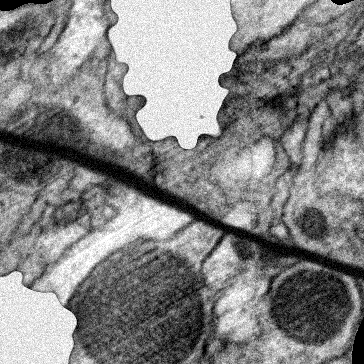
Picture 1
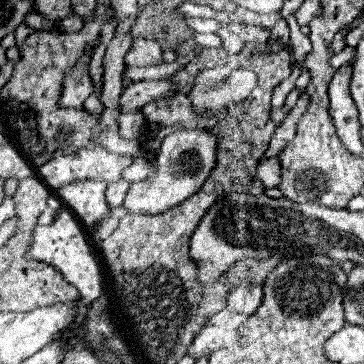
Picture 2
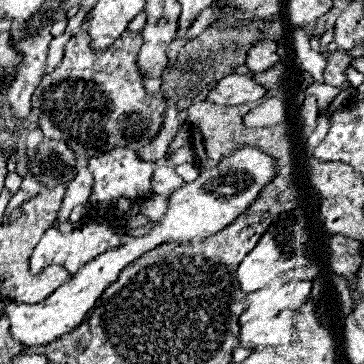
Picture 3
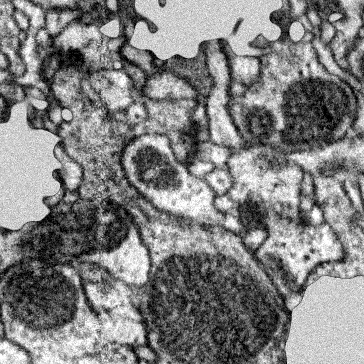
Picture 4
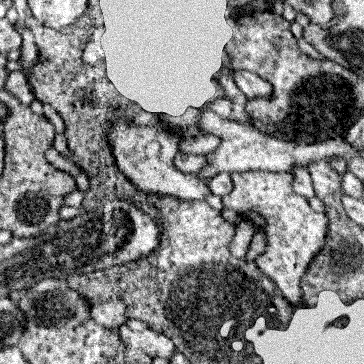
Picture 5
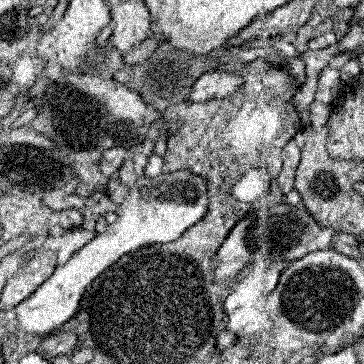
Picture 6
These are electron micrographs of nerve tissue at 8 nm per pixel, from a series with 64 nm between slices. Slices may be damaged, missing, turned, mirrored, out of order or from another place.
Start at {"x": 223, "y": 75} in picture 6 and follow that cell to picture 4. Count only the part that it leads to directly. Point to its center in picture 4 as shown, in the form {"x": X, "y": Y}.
{"x": 165, "y": 86}

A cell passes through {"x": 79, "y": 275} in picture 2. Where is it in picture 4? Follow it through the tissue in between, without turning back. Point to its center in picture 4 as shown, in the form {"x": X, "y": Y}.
{"x": 272, "y": 194}

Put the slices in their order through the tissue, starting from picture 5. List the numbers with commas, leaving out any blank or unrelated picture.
5, 2, 4, 3, 1, 6

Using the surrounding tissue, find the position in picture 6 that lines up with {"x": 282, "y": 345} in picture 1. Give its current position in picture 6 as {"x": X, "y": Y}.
{"x": 294, "y": 338}

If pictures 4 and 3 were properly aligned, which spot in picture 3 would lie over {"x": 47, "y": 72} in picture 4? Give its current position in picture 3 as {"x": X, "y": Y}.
{"x": 303, "y": 81}

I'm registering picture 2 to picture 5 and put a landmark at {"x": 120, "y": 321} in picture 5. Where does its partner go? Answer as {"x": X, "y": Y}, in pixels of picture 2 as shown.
{"x": 239, "y": 313}

